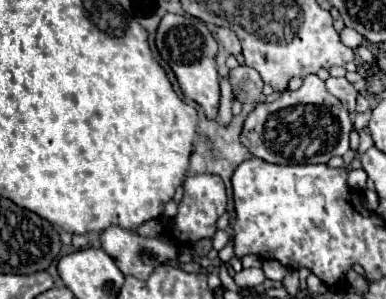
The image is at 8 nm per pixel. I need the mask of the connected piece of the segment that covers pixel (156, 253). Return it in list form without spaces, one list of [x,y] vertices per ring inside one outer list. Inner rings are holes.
[[[110,226],[100,234],[102,250],[108,250],[116,258],[116,266],[124,270],[124,276],[148,280],[152,270],[178,256],[178,248],[158,238],[144,238],[132,230]]]

